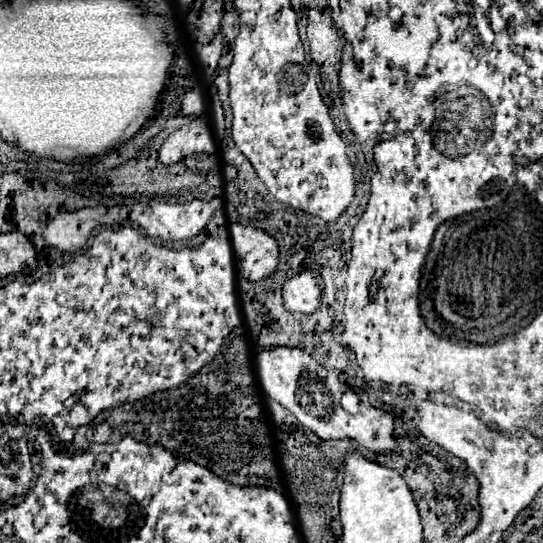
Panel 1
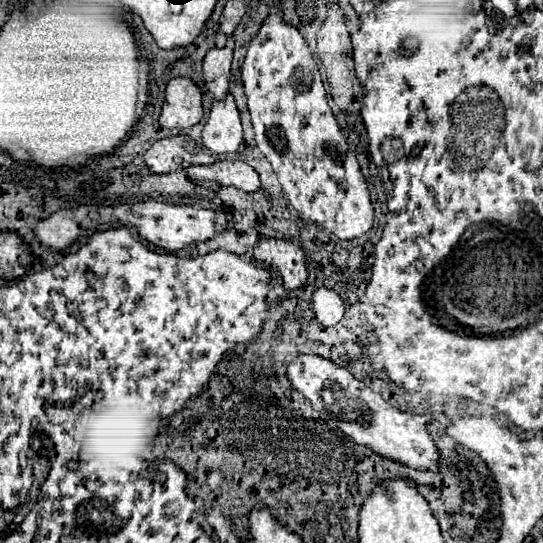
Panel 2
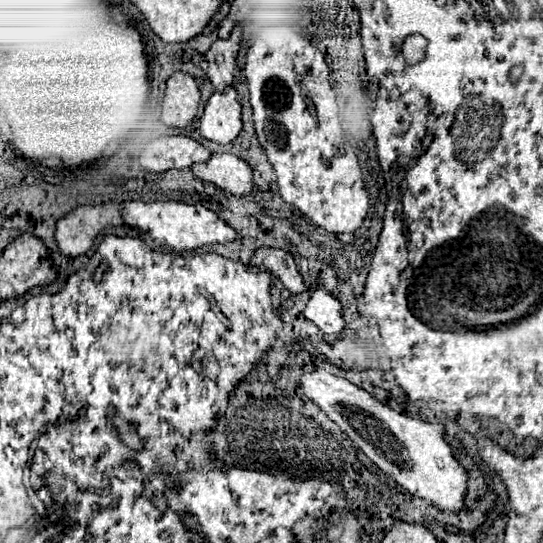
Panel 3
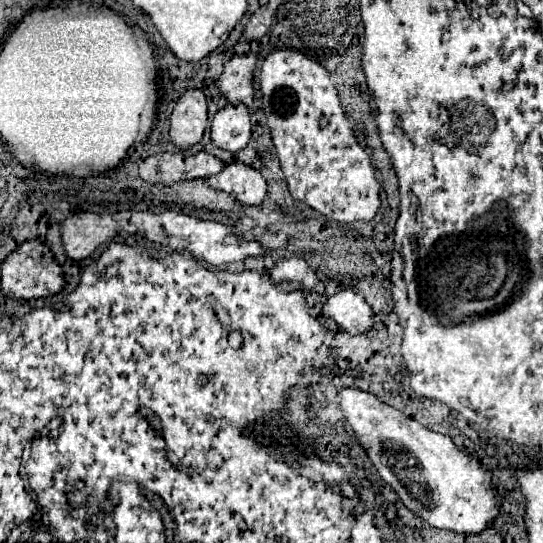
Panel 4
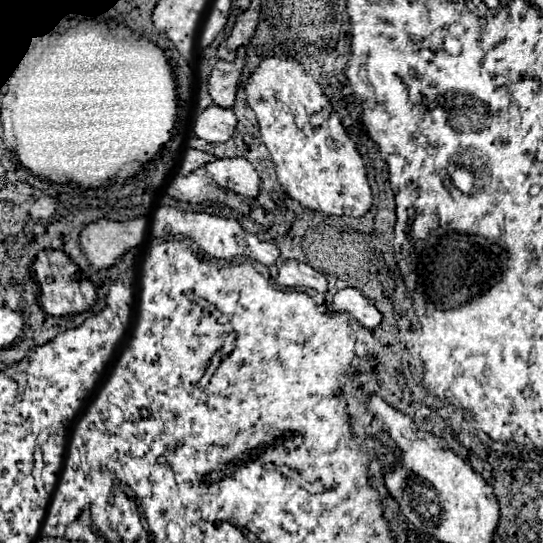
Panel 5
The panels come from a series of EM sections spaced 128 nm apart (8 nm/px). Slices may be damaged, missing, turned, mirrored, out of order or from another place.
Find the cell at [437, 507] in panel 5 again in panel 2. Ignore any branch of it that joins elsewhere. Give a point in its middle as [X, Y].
[335, 392]

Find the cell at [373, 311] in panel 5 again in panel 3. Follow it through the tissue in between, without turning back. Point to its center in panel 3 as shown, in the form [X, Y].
[325, 310]

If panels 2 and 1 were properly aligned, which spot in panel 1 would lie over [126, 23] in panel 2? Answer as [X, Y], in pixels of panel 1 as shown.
[155, 11]

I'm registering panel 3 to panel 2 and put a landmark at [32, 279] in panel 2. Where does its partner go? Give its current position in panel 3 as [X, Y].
[39, 289]

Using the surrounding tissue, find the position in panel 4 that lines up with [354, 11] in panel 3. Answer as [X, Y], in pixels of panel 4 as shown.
[353, 17]

